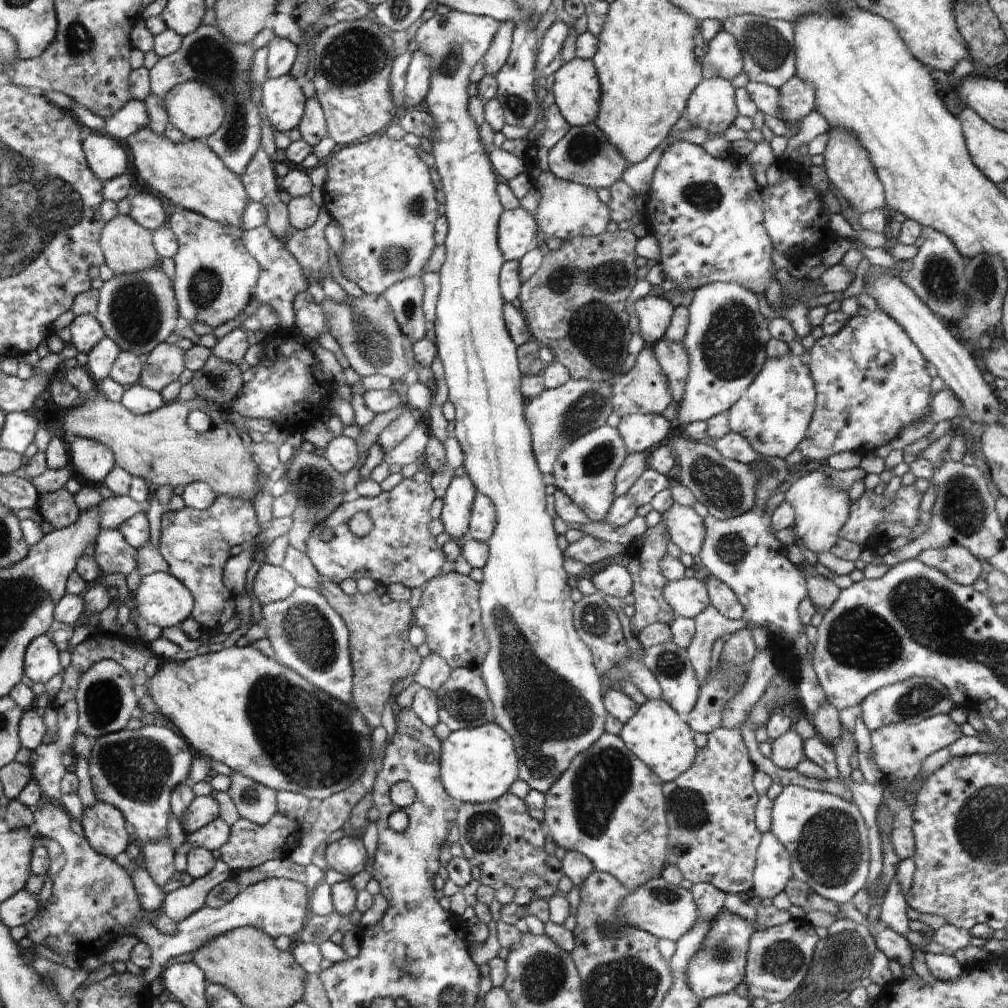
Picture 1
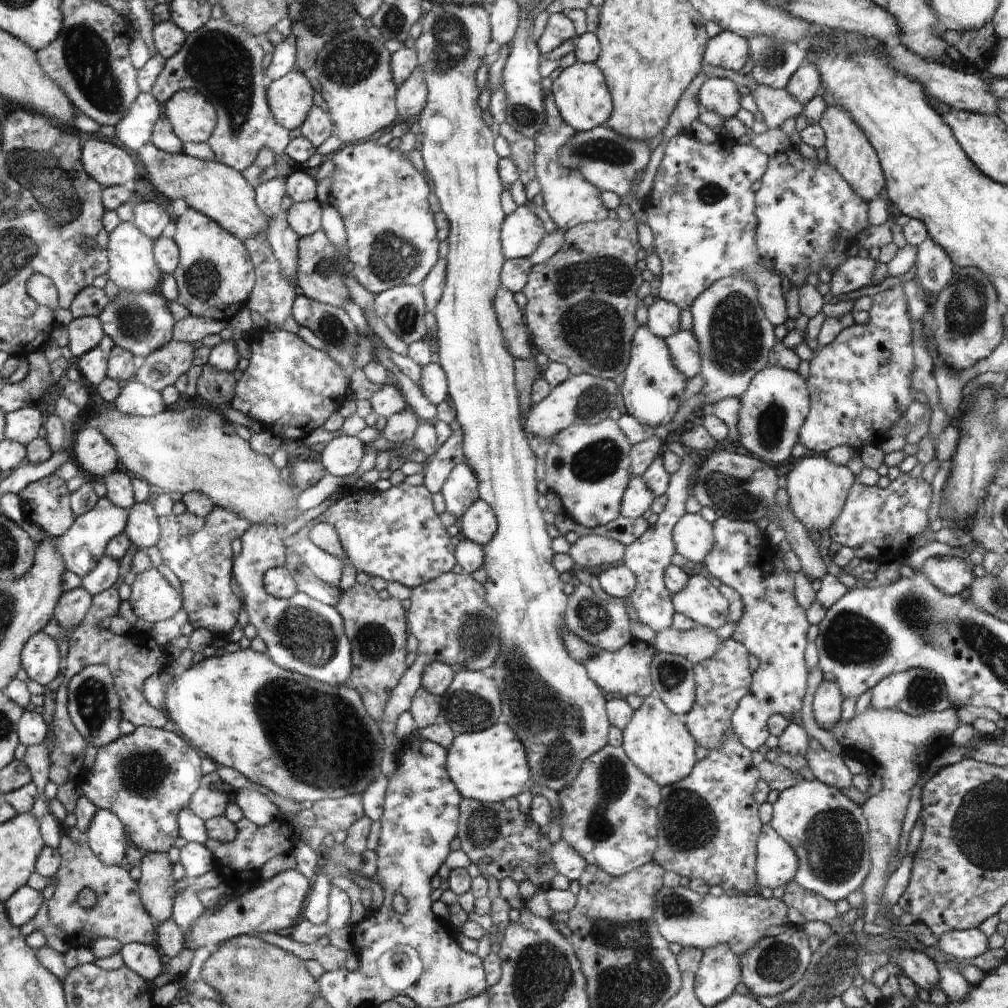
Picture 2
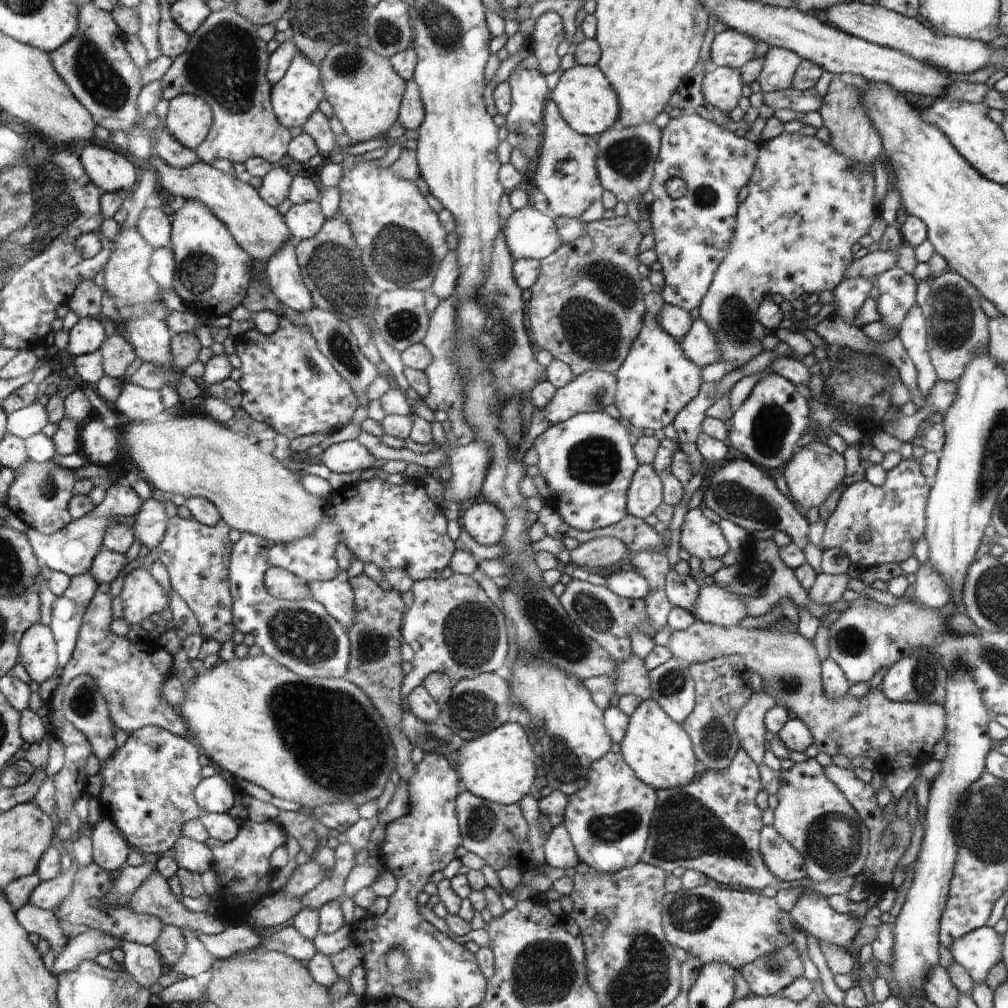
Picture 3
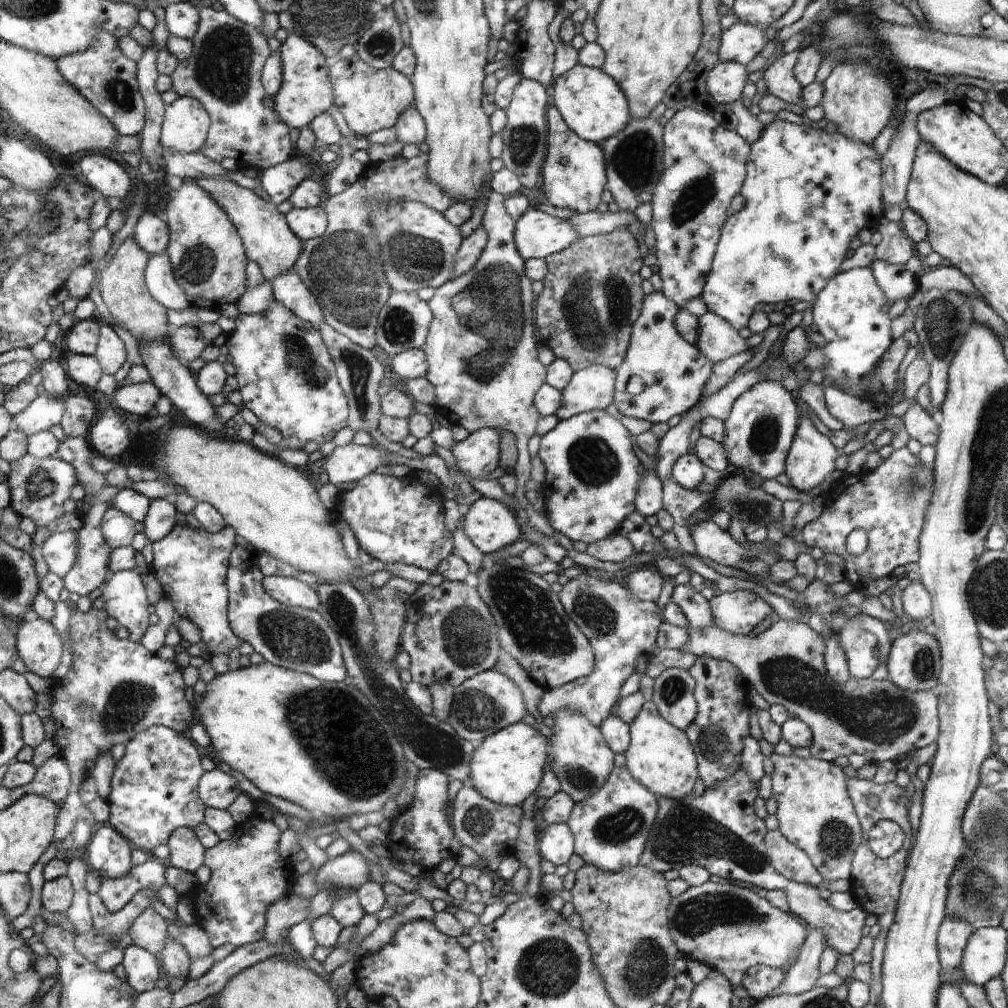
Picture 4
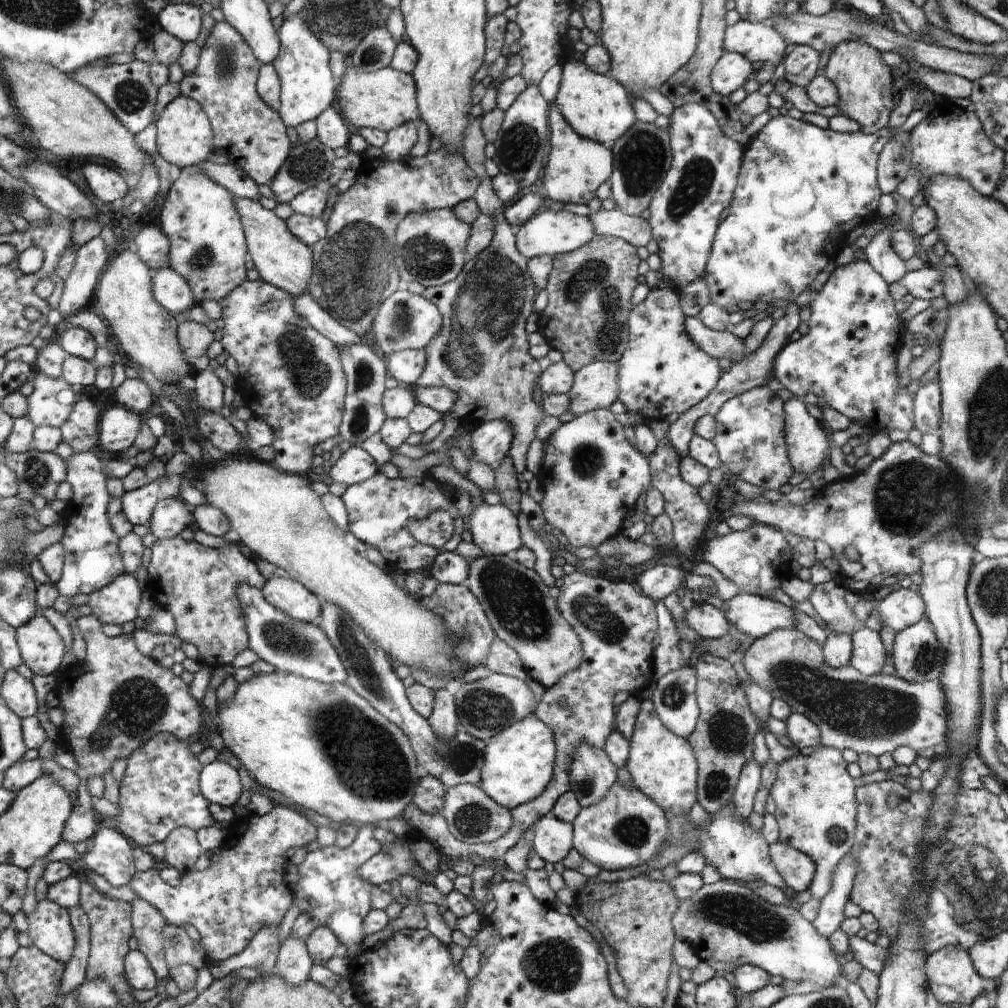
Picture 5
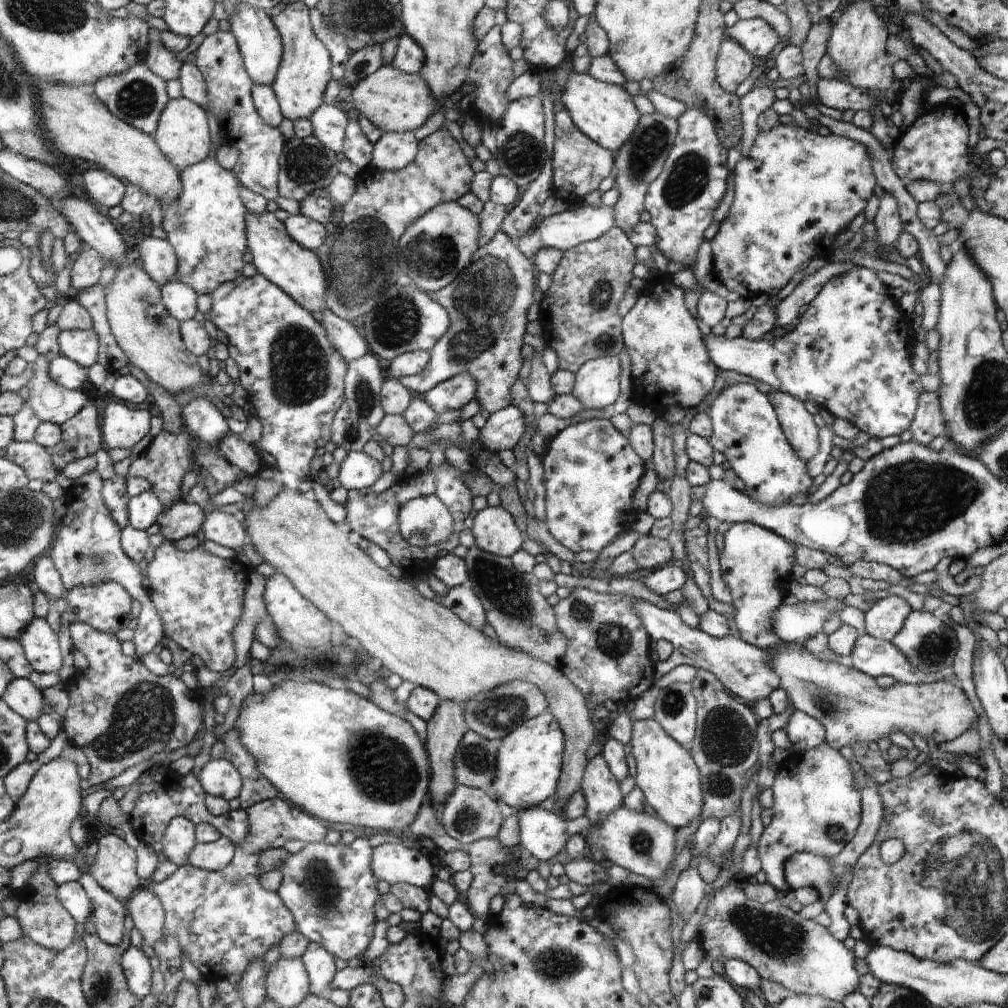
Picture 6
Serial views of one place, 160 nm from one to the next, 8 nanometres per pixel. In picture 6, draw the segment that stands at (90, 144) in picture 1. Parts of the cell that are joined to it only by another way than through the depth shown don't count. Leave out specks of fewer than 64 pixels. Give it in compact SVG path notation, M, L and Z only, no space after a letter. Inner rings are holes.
M94 168L85 175L86 189L101 206L114 208L124 203L126 183L106 170Z

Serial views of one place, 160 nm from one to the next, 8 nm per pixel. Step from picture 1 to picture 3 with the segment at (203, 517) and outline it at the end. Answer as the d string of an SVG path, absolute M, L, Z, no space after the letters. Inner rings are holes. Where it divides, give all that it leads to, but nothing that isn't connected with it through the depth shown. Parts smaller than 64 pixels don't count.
M190 517L169 518L164 538L154 549L158 560L169 574L171 588L188 605L197 618L199 632L206 639L224 643L234 634L232 597L229 591L228 565L232 542L228 538L230 525L220 519L215 525L205 525Z

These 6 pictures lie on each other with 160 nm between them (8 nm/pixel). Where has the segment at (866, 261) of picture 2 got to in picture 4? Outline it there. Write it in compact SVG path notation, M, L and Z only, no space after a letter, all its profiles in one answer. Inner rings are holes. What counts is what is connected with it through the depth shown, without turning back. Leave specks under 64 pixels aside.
M884 217L875 230L882 235L882 241L875 247L875 254L869 262L876 260L891 265L905 265L910 257L916 255L913 240L906 236L899 223Z

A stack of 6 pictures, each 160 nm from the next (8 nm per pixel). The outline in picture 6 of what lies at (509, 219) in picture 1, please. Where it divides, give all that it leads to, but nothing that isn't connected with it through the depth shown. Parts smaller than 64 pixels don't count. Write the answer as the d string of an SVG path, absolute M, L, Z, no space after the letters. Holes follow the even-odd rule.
M583 203L575 210L564 210L561 214L554 214L548 218L541 218L528 234L524 234L518 242L518 249L526 258L534 257L540 248L556 248L560 252L575 248L576 245L594 241L606 234L615 226L615 213L612 208L599 206L592 208Z

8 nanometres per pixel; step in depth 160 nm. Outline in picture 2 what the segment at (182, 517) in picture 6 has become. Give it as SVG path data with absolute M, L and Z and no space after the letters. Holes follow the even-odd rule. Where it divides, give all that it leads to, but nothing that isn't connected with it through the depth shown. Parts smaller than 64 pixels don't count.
M152 501L135 503L127 512L124 533L129 542L143 550L156 547L161 536L161 518L156 514Z

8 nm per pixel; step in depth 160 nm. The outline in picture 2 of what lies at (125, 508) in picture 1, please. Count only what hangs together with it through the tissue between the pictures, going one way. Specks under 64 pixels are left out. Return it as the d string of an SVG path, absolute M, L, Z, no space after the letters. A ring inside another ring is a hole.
M104 497L100 503L89 514L80 516L74 522L74 526L64 534L64 536L57 537L58 548L66 560L68 570L78 574L82 579L89 576L102 562L102 558L107 556L107 549L110 542L125 534L124 530L127 524L128 512L117 506L109 497Z

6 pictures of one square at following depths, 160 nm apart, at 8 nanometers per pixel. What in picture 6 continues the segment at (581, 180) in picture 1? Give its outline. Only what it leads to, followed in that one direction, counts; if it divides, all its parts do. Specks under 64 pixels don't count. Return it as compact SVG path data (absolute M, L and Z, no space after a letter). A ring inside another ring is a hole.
M656 110L651 114L642 115L639 125L627 143L615 152L616 182L615 188L620 193L619 201L612 207L615 213L615 227L624 232L630 232L641 222L640 217L644 212L644 196L648 186L658 178L662 166L668 158L679 132L679 121L664 116Z

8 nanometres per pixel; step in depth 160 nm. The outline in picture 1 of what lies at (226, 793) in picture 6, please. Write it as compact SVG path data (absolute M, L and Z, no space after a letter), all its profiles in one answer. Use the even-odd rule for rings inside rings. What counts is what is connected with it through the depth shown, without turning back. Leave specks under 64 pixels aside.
M195 796L190 804L184 818L182 818L182 829L185 834L190 835L200 828L207 827L212 820L220 818L220 804L208 796Z

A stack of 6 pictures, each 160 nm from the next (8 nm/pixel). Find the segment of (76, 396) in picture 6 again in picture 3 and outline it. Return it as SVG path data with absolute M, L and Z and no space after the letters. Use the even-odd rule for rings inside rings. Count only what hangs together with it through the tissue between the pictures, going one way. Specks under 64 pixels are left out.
M39 400L32 406L9 415L10 432L26 440L41 433L48 423L50 423L48 409Z

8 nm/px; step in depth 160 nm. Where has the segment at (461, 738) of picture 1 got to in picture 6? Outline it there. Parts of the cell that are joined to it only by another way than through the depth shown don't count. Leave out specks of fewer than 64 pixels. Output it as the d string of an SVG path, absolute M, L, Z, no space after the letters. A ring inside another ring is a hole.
M550 710L516 727L500 741L497 750L496 772L491 784L496 800L502 800L517 811L539 806L546 801L558 788L566 746L567 737Z

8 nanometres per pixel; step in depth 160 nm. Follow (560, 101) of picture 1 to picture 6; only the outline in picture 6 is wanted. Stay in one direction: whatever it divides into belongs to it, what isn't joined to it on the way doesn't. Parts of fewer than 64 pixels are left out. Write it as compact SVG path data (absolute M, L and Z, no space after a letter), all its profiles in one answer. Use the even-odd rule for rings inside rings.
M572 72L572 76L568 76L568 86L564 86L564 90L560 92L560 95L578 129L586 137L590 137L592 141L595 141L596 144L614 154L627 143L642 119L632 96L628 94L623 86L596 80L588 74Z

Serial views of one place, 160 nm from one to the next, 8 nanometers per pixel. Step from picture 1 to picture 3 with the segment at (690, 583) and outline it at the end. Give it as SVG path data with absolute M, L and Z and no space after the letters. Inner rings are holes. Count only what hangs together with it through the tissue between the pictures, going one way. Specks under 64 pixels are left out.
M715 582L704 584L699 588L698 594L692 609L694 618L698 621L733 627L747 617L744 597L727 591Z

